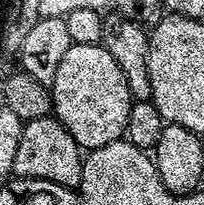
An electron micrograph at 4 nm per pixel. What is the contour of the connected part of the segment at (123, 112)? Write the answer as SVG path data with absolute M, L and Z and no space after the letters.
M71 44L68 52L64 52L64 60L60 60L60 68L56 68L52 93L53 117L72 132L72 140L76 140L83 151L112 144L125 135L132 99L120 64L108 56L101 44Z

